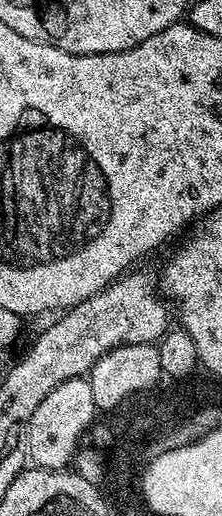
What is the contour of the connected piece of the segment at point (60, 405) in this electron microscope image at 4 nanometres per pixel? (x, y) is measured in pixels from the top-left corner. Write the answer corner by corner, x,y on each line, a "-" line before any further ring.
88,378
72,379
63,381
63,385
55,385
55,389
51,389
51,393
47,393
43,401
39,401
39,409
35,409
29,422
25,438
28,458
45,471
66,470
74,462
74,456
82,446
81,438
84,437
85,430
98,415

